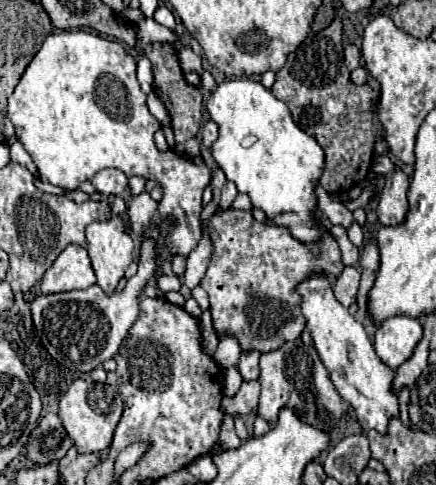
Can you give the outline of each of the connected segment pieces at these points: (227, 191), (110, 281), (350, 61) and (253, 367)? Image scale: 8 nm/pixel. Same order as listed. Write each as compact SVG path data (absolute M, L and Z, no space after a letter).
M225 182L222 188L222 198L220 198L220 204L218 204L218 210L216 210L216 214L222 214L224 210L228 210L230 208L230 204L232 204L232 200L236 198L236 186L232 184L232 182Z
M114 216L104 222L92 222L86 228L88 254L98 278L98 286L104 292L114 292L126 268L134 262L134 240L128 232L128 224Z
M348 44L344 48L344 60L346 60L346 66L348 70L356 70L358 68L358 62L360 62L360 50L354 46L354 44Z
M250 350L250 352L242 352L240 354L240 362L238 362L238 370L244 376L258 376L260 370L258 370L258 358L260 358L260 352L258 350Z

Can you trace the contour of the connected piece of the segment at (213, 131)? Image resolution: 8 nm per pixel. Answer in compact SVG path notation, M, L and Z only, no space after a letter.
M208 120L200 134L202 134L202 144L204 146L212 146L216 142L216 138L218 138L218 126L212 120Z

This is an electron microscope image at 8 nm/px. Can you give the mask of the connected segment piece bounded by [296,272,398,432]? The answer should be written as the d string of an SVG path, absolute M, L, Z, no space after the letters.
M318 272L302 280L296 286L296 292L302 296L302 316L306 318L306 328L314 340L314 348L318 350L320 360L330 372L332 384L340 396L350 402L364 432L370 428L386 432L388 420L398 416L398 398L390 390L394 372L388 372L388 368L380 364L380 358L376 356L364 326L334 298L332 280L326 274Z

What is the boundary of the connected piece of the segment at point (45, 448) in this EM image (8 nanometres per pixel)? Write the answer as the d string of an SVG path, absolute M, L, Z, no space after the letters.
M46 414L30 434L26 458L36 466L46 466L64 458L72 444L74 442L68 438L58 414Z

